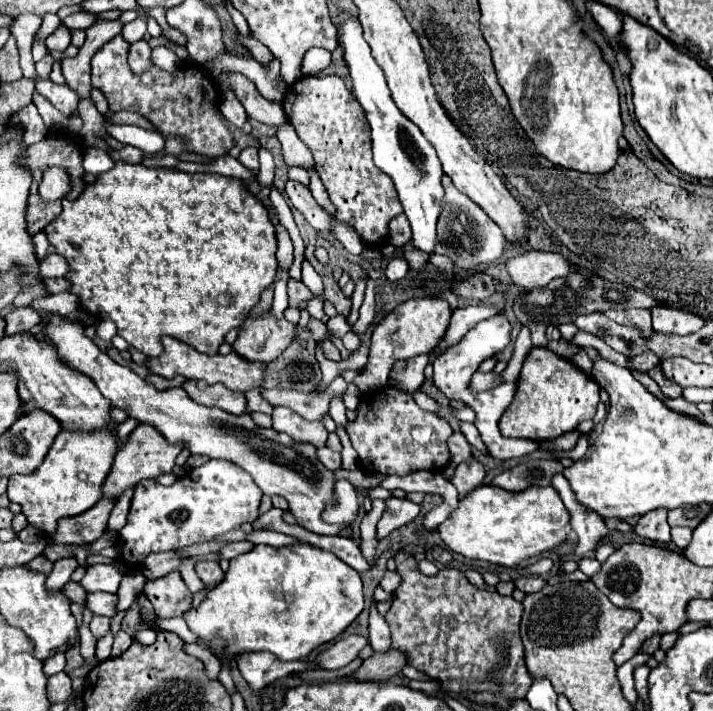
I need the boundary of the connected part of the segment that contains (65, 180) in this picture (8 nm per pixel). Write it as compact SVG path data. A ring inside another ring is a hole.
M49 167L43 175L43 181L39 185L39 193L47 201L55 201L57 193L63 197L69 191L69 175L63 167Z

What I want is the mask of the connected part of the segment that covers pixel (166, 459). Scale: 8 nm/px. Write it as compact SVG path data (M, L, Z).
M139 425L129 435L125 445L119 447L119 451L115 455L115 461L113 461L113 467L111 467L109 475L107 475L107 479L103 481L103 497L117 501L127 489L135 487L139 481L155 479L155 477L159 477L163 473L171 473L173 467L175 467L175 457L181 453L181 449L183 447L171 445L163 437L159 437L159 431L155 431L153 427Z

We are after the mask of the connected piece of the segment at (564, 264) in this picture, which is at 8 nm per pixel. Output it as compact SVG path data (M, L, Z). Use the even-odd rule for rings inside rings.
M529 251L525 255L517 255L509 259L505 267L513 283L525 289L543 287L551 279L563 277L573 269L573 265L563 255L545 253L545 251Z

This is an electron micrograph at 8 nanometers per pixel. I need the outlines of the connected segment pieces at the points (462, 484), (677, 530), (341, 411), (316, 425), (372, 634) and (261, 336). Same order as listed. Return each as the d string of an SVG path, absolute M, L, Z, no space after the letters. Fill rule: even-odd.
M471 459L471 461L467 461L467 463L457 465L451 483L457 487L459 497L463 499L463 497L467 497L471 491L475 491L477 487L481 487L481 485L483 485L483 479L485 479L485 469L483 469L483 465L481 465L477 459Z
M673 527L671 529L671 539L679 549L685 549L691 543L691 535L693 535L693 529L689 529L689 527Z
M333 397L331 399L331 403L329 403L329 415L335 419L335 423L341 423L341 425L347 423L345 405L343 405L343 399L341 397Z
M275 407L271 417L273 417L273 429L275 431L287 433L297 443L311 443L317 449L325 447L327 429L321 421L307 421L287 407Z
M371 605L371 617L369 617L369 643L375 651L385 651L391 647L391 633L385 619L375 611L375 605Z
M247 319L233 349L245 359L269 363L277 359L295 341L295 323L287 319Z

